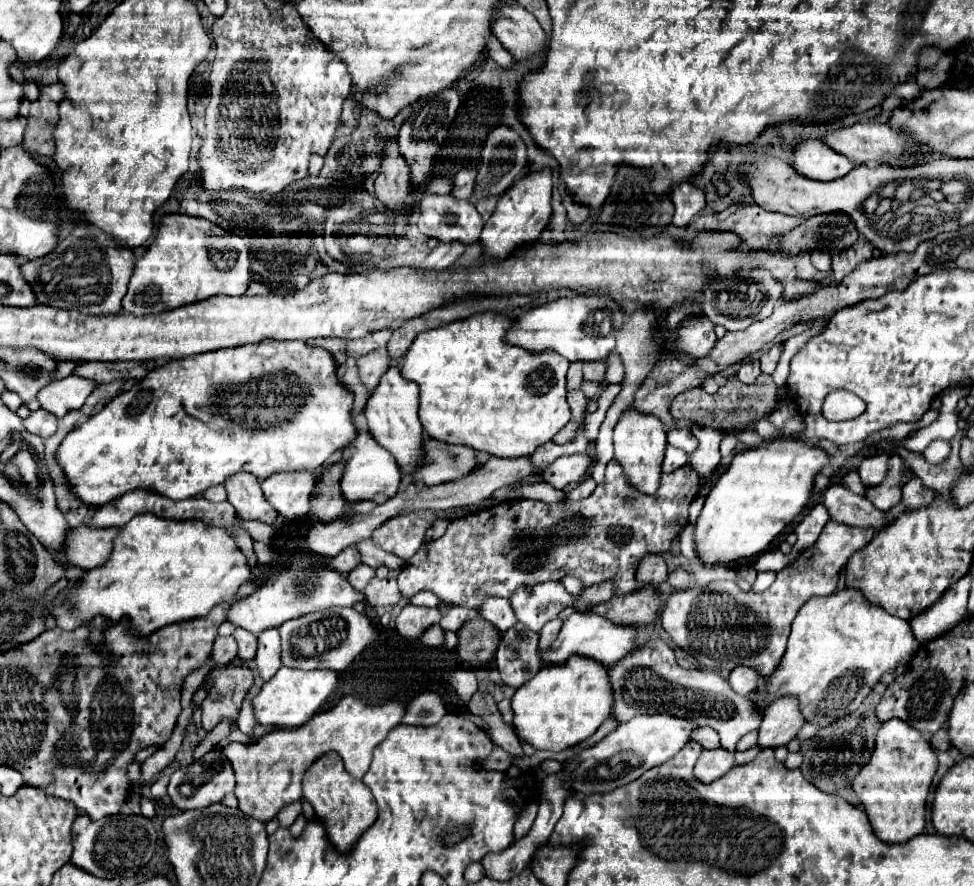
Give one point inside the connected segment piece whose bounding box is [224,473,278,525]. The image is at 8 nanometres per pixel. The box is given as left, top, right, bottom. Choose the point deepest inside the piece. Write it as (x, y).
(244, 494)

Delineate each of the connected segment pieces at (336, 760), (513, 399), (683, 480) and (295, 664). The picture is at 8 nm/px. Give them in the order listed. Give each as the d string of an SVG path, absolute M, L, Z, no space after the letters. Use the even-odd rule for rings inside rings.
M326 753L310 765L302 781L302 797L314 807L316 819L326 827L330 845L342 855L354 849L356 841L378 817L370 789L344 769L342 757L338 753Z
M478 313L468 319L444 325L444 327L424 331L414 339L412 347L406 353L406 361L400 369L400 373L404 379L408 379L420 387L420 423L422 423L424 431L428 433L428 437L438 439L448 445L466 445L476 451L486 451L494 457L520 457L520 455L532 455L540 445L552 441L552 437L570 421L570 409L566 403L566 371L568 371L570 363L564 361L564 357L560 357L558 353L538 353L536 357L532 357L532 353L524 353L524 349L506 345L504 331L508 331L508 325L510 325L510 319L506 319L506 317L500 317L494 313Z
M616 461L606 467L606 479L594 489L594 493L582 501L542 503L534 499L502 501L496 507L472 513L464 519L452 521L446 533L436 541L426 541L416 555L406 563L398 575L400 593L410 599L420 591L432 591L440 601L448 605L460 605L468 609L480 609L486 597L512 597L522 585L530 587L540 581L564 579L566 575L580 577L586 587L602 581L612 581L616 595L628 595L634 587L634 577L640 559L646 553L662 555L670 551L672 541L680 535L688 523L688 508L700 491L700 477L692 465L684 465L674 473L662 473L660 489L652 495L634 491Z
M336 607L326 611L314 611L300 615L292 621L280 625L280 639L282 639L282 665L292 669L332 669L344 671L358 653L362 653L372 641L378 639L376 627L370 623L368 617L358 613L352 607Z

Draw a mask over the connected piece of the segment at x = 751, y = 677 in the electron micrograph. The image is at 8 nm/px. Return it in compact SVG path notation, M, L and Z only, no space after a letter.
M736 667L732 669L732 673L728 675L728 683L730 687L740 693L740 695L750 695L754 693L766 679L758 677L754 669L744 669L744 667Z

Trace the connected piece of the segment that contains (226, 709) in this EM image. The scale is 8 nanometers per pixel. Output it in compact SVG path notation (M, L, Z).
M216 667L212 675L214 687L200 705L204 731L212 731L222 719L236 721L242 701L254 685L252 671L246 667Z

